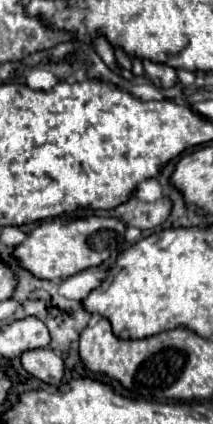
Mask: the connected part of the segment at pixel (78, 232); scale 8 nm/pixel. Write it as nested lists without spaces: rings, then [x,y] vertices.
[[[84,216],[84,218],[56,218],[56,220],[48,220],[42,222],[40,226],[36,226],[30,236],[16,246],[16,258],[20,260],[20,264],[24,268],[28,268],[36,278],[42,280],[64,280],[66,276],[78,274],[86,268],[92,266],[102,266],[110,254],[106,252],[96,252],[88,246],[88,238],[98,232],[98,230],[120,230],[120,234],[124,234],[126,226],[124,222],[120,222],[120,218],[112,218],[112,216]]]

